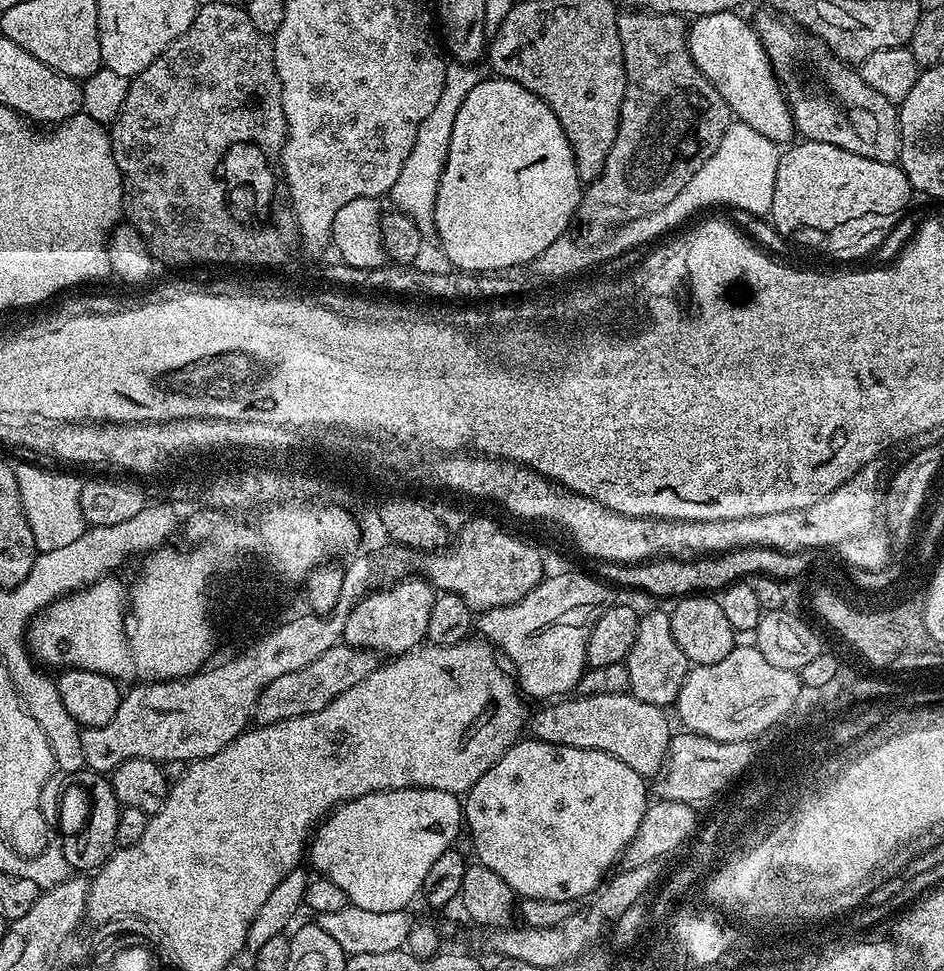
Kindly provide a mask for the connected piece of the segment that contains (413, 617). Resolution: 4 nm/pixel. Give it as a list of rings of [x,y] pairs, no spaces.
[[[416,574],[411,576],[381,586],[359,600],[350,610],[350,618],[346,618],[343,643],[377,654],[399,654],[421,647],[428,635],[430,606],[434,606],[437,593],[427,580]]]

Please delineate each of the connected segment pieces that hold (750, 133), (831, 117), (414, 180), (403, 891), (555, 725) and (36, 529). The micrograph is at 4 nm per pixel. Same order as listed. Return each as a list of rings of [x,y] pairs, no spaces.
[[[739,122],[729,124],[726,134],[722,134],[722,142],[718,142],[718,150],[714,150],[714,154],[702,162],[694,178],[690,178],[690,182],[686,182],[686,186],[682,186],[682,190],[678,190],[678,194],[674,194],[674,198],[670,198],[662,210],[654,210],[654,214],[646,214],[615,229],[603,241],[605,254],[616,256],[639,244],[651,245],[667,237],[672,232],[671,228],[678,227],[687,216],[692,216],[699,208],[708,208],[711,204],[725,204],[728,210],[740,209],[754,216],[767,217],[774,202],[774,178],[778,174],[780,153],[777,144],[758,134],[758,130],[750,130],[750,126]]]
[[[763,11],[754,19],[754,27],[788,99],[797,133],[806,140],[830,142],[830,146],[850,150],[850,154],[874,158],[874,162],[897,163],[900,158],[897,105],[866,86],[859,71],[848,61],[837,58],[818,37],[797,28],[783,15]]]
[[[449,63],[446,70],[446,86],[442,86],[442,98],[438,98],[438,106],[430,110],[426,122],[418,126],[418,138],[414,138],[410,158],[406,158],[402,172],[398,174],[398,180],[392,187],[391,207],[409,216],[420,227],[421,233],[428,234],[433,231],[434,202],[438,194],[438,182],[446,166],[446,154],[450,150],[450,134],[454,130],[454,118],[458,118],[458,110],[462,102],[466,102],[466,94],[470,94],[470,90],[474,90],[474,86],[478,86],[478,82],[482,79],[482,72],[478,69],[479,67],[470,64]]]
[[[391,788],[389,792],[375,792],[374,794],[366,794],[353,800],[347,800],[345,804],[332,809],[311,837],[310,860],[312,856],[312,864],[317,868],[315,871],[319,875],[325,876],[330,882],[334,882],[342,889],[342,894],[346,894],[349,905],[361,907],[362,910],[402,911],[409,907],[408,903],[415,896],[417,899],[421,895],[426,882],[426,874],[430,874],[430,866],[434,866],[434,862],[438,862],[438,858],[442,858],[442,854],[450,851],[455,845],[452,843],[455,842],[456,835],[459,832],[462,832],[462,800],[457,793],[447,792],[446,790],[430,790],[429,788]]]
[[[594,694],[593,696],[573,695],[559,702],[549,703],[536,717],[531,717],[530,732],[535,739],[562,746],[574,746],[582,750],[602,750],[618,762],[626,762],[630,770],[645,778],[659,777],[668,759],[668,744],[674,735],[674,728],[668,725],[668,712],[650,702],[642,702],[631,694]]]
[[[34,466],[19,467],[16,471],[19,493],[31,533],[39,553],[49,553],[67,547],[87,532],[88,523],[81,510],[81,486],[83,481],[70,474],[48,474]]]

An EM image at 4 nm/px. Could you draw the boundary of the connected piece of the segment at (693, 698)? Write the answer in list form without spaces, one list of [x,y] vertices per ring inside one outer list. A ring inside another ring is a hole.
[[[733,646],[730,654],[722,658],[722,662],[713,664],[697,664],[689,667],[686,678],[682,682],[682,690],[678,694],[674,711],[680,715],[685,729],[699,736],[714,738],[723,744],[733,744],[739,740],[749,740],[763,737],[775,729],[782,714],[795,706],[795,699],[802,693],[800,677],[796,672],[786,670],[782,666],[773,666],[766,662],[762,654],[754,646],[740,648]]]

